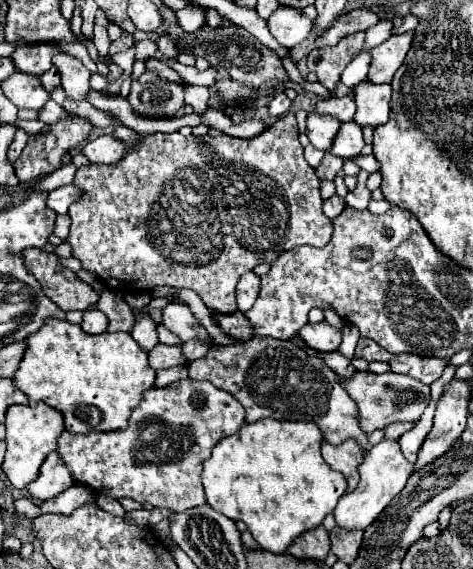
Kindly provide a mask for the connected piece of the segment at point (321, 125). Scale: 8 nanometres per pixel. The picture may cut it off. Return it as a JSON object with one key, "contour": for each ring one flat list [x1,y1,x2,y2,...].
{"contour":[[309,113,307,119,307,137,313,143,313,147,321,149,321,151,329,151,335,133,339,131,339,121,325,117,325,115,317,115,317,113]]}

